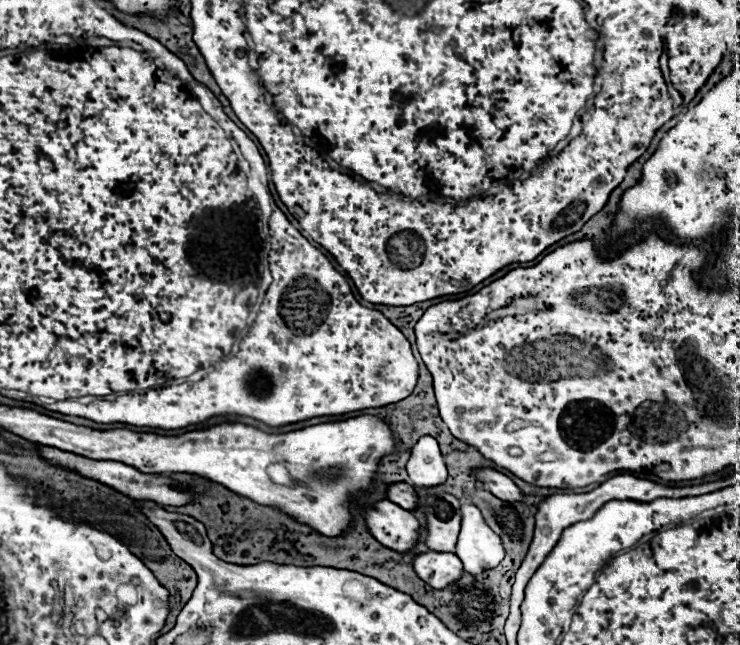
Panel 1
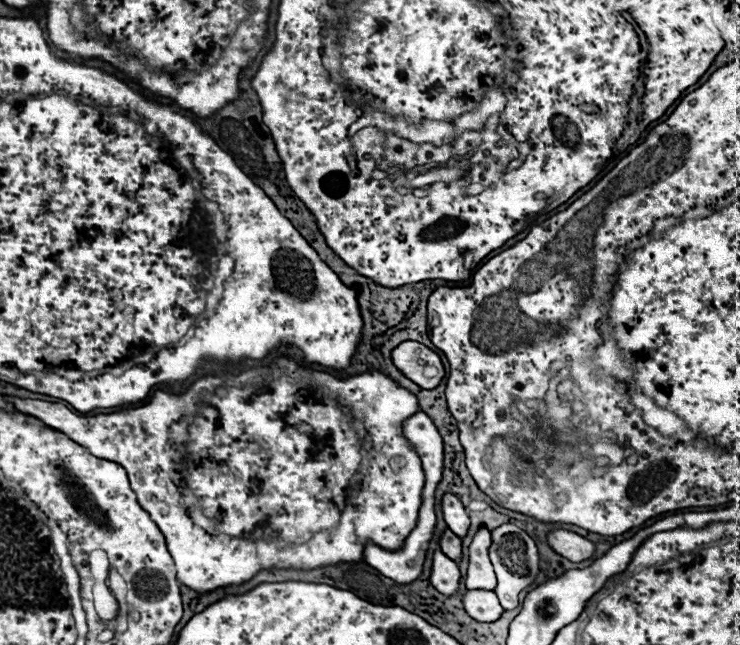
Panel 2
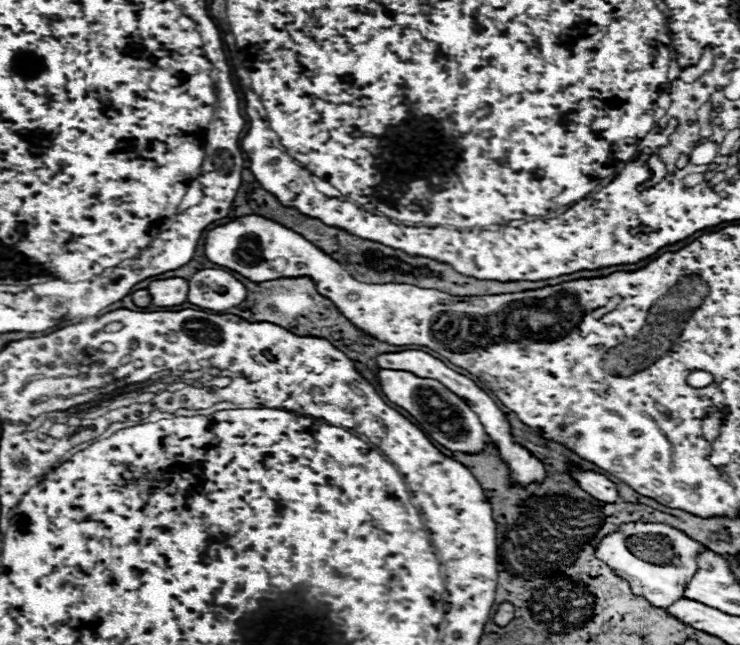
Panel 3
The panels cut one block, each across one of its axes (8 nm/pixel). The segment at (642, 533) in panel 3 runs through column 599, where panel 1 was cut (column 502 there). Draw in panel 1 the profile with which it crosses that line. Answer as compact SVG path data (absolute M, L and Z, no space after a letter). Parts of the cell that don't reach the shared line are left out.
M464 502L460 506L460 514L462 528L456 540L456 554L462 560L464 570L476 574L500 564L504 558L502 540L488 528L480 510L474 504Z

